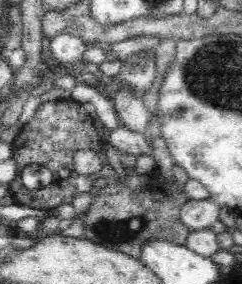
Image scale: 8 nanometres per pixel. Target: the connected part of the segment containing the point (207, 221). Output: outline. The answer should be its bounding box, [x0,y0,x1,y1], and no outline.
[179,198,221,233]

